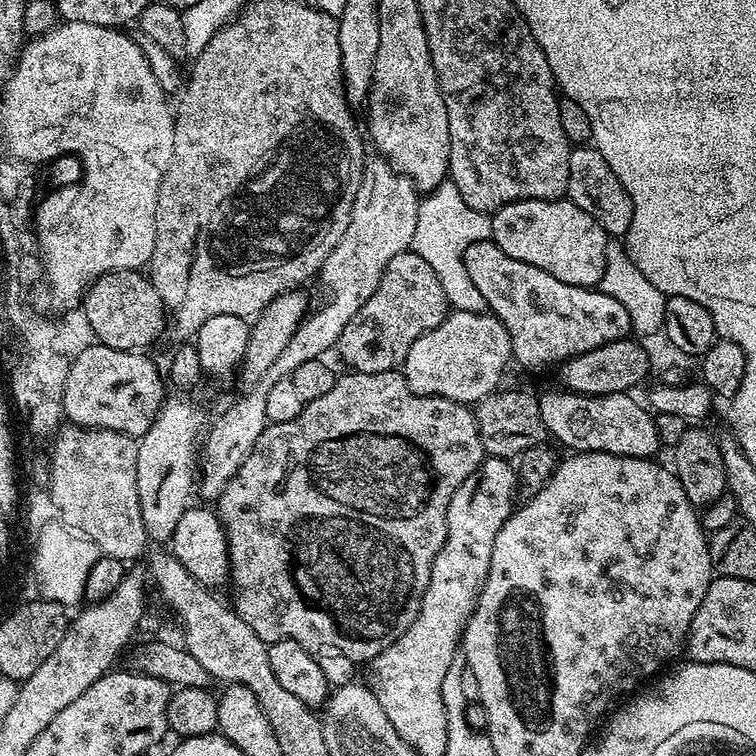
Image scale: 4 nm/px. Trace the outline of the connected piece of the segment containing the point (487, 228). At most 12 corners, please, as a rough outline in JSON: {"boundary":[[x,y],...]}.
{"boundary":[[450,178],[421,199],[411,251],[430,262],[449,309],[489,311],[464,255],[491,238]]}

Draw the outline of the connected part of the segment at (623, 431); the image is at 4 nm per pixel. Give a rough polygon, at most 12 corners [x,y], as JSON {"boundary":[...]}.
{"boundary":[[635,395],[539,397],[545,433],[568,450],[626,458],[662,448]]}

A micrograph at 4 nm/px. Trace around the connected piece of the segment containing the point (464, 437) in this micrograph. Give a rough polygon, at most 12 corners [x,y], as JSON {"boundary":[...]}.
{"boundary":[[400,370],[267,425],[218,501],[267,645],[408,629],[475,411]]}

